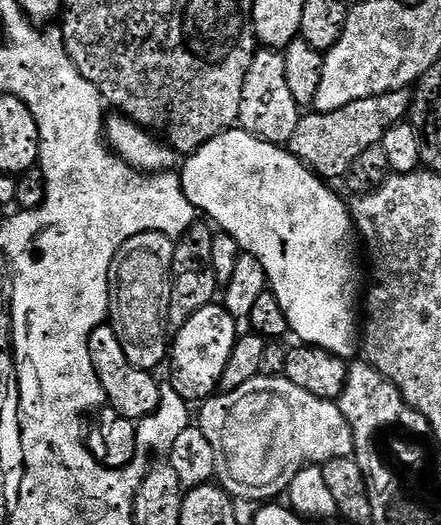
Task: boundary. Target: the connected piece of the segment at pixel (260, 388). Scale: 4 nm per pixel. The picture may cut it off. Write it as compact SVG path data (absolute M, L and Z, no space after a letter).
M256 376L250 382L246 382L242 386L238 386L238 390L233 392L220 392L219 394L213 394L208 397L199 405L200 408L200 421L198 421L198 427L202 434L206 436L207 442L210 442L211 446L224 446L224 452L238 452L238 466L226 466L230 472L232 478L222 478L218 481L221 488L228 493L229 496L236 500L251 500L258 502L258 490L264 490L266 492L266 484L270 484L270 480L274 480L274 476L278 476L278 468L284 470L286 464L292 464L294 462L294 470L302 471L302 469L309 466L323 466L328 460L334 458L346 458L352 456L354 453L354 434L352 433L352 427L350 422L342 414L339 403L331 400L323 400L322 398L314 398L314 394L306 394L306 390L301 390L299 386L294 386L294 382L290 382L283 376Z

